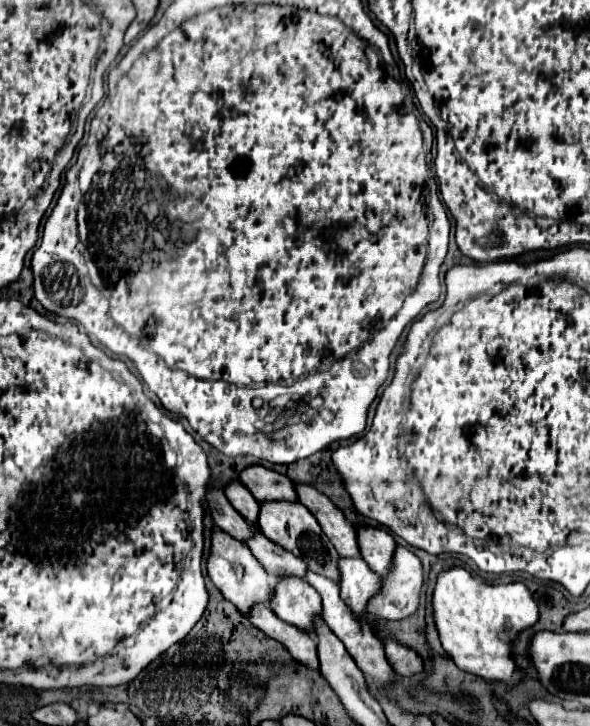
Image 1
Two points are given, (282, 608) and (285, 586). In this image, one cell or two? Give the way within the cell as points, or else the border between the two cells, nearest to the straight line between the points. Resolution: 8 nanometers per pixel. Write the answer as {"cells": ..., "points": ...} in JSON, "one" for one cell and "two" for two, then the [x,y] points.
{"cells":"one","points":[[283,597]]}

